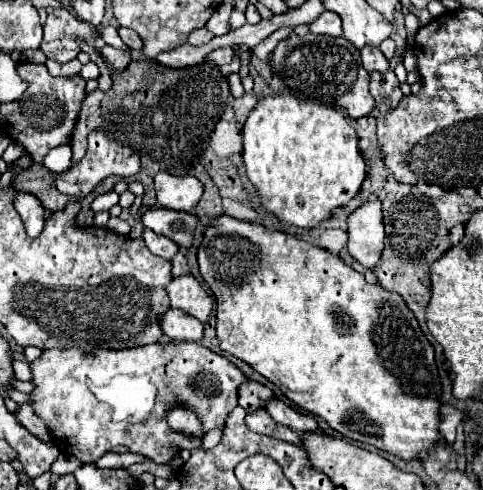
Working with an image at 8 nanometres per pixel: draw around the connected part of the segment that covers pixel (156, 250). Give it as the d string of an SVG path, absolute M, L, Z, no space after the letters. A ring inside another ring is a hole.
M144 230L142 238L144 238L146 246L150 248L150 252L164 258L164 260L172 260L176 256L176 252L178 252L178 246L172 240L168 240L168 238L152 232L152 230Z

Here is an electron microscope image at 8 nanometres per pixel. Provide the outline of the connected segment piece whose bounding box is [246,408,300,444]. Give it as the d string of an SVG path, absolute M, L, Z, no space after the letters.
M258 408L256 412L246 416L246 426L256 432L256 434L266 434L290 444L300 444L300 434L296 434L294 430L288 430L288 426L282 426L278 422L272 420L272 416L268 416L266 408Z

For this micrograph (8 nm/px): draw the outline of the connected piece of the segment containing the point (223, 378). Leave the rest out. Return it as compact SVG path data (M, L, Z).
M158 342L126 350L94 348L90 352L84 352L80 348L54 348L46 350L38 360L34 360L34 364L30 364L30 370L34 372L34 390L28 396L32 400L36 416L46 424L46 428L54 436L54 442L80 462L96 462L114 446L128 446L132 452L144 454L156 464L166 464L172 456L178 454L178 450L192 450L200 446L200 440L188 440L188 436L180 436L180 432L170 430L170 426L166 424L168 404L176 400L176 404L184 404L186 408L200 414L200 420L204 420L204 432L208 432L216 426L224 426L228 412L238 404L238 386L246 380L246 376L226 356L216 354L196 342Z

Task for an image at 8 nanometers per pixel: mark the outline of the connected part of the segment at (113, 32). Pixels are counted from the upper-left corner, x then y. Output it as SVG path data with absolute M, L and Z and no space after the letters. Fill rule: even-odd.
M104 26L102 32L100 32L100 36L102 36L102 40L104 40L106 44L110 44L110 46L114 46L114 48L118 48L118 50L124 50L122 38L118 36L118 28L114 28L114 26Z

